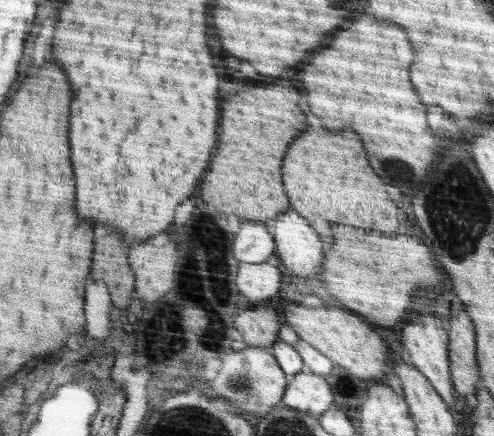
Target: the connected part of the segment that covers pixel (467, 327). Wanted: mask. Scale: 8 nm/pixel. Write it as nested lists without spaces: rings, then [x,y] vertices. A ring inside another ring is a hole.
[[[456,316],[450,320],[450,367],[455,390],[461,396],[474,394],[478,384],[477,335],[471,318]]]

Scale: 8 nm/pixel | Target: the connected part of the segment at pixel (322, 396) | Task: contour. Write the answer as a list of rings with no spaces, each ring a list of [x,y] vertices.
[[[304,369],[290,378],[290,381],[291,384],[284,393],[284,406],[306,410],[314,418],[318,418],[334,402],[334,394],[328,382],[318,374]]]

